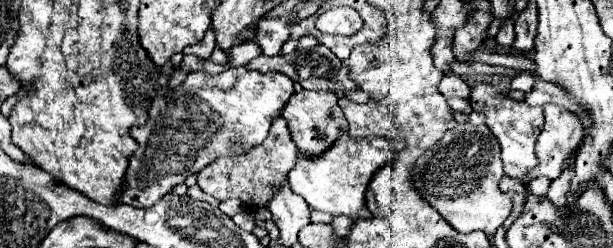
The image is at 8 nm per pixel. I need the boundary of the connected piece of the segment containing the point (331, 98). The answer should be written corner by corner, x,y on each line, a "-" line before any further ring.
314,90
296,92
290,96
288,104
284,106
282,116
288,120
292,140
298,146
298,154
302,154
302,156
316,158
316,156
324,154
342,134
348,132
346,120
338,106
338,98
332,92
314,92

